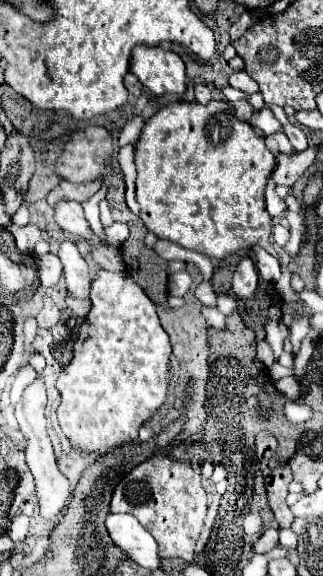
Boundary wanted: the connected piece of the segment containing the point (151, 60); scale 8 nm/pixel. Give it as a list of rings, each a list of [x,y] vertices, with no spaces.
[[[136,46],[132,52],[130,70],[156,96],[186,94],[186,66],[182,58],[170,50]]]

